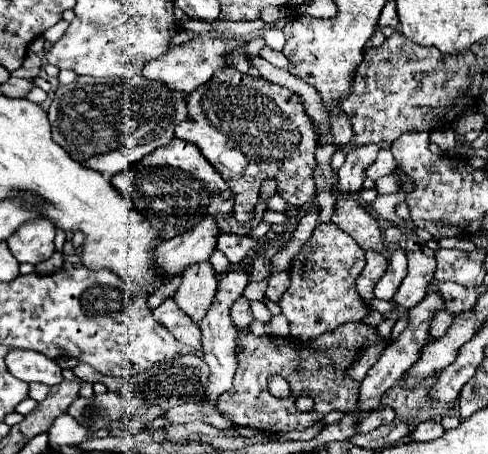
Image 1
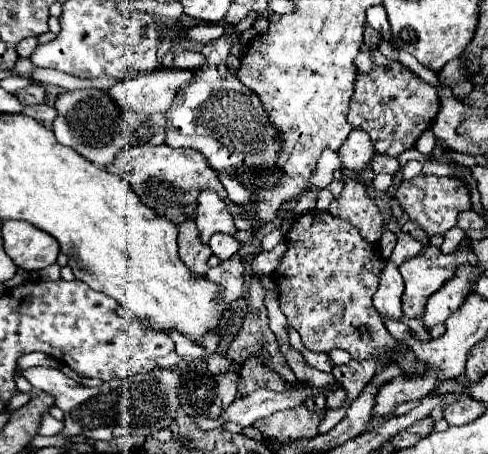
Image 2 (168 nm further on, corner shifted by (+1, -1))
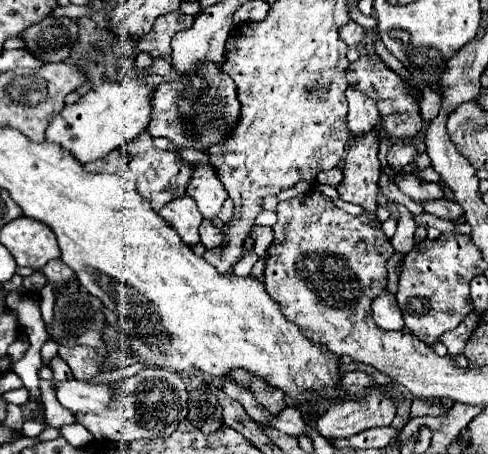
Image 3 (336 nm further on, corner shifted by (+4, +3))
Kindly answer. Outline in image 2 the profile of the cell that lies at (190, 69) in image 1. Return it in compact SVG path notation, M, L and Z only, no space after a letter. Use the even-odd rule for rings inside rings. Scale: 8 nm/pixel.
M156 68L118 82L108 92L126 112L166 112L172 106L178 88L192 80L192 72L194 70L184 68Z

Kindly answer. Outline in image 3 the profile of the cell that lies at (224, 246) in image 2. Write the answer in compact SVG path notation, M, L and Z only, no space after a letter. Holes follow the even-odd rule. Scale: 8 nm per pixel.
M203 220L201 228L199 228L199 238L201 238L201 244L205 248L217 248L217 246L221 246L223 234L217 226L213 226L211 220Z

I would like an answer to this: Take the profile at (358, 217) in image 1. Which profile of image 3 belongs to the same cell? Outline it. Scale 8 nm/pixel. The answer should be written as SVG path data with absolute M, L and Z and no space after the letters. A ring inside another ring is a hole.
M365 132L361 140L351 140L351 148L345 156L343 164L343 182L337 186L339 196L345 202L353 202L363 206L365 210L375 212L379 186L377 180L381 176L381 162L377 158L379 150L379 132Z

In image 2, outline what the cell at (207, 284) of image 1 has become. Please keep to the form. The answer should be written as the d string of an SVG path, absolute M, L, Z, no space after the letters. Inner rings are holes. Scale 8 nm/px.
M192 220L178 226L178 246L180 246L180 260L196 276L206 276L206 272L210 270L208 258L212 256L212 250L208 248L208 244L200 242L196 224Z

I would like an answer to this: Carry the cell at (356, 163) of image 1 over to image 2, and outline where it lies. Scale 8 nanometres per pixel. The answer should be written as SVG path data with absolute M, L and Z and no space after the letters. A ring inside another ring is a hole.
M352 130L346 142L340 148L340 160L342 160L342 172L360 174L366 164L374 156L374 146L370 136L364 130Z

